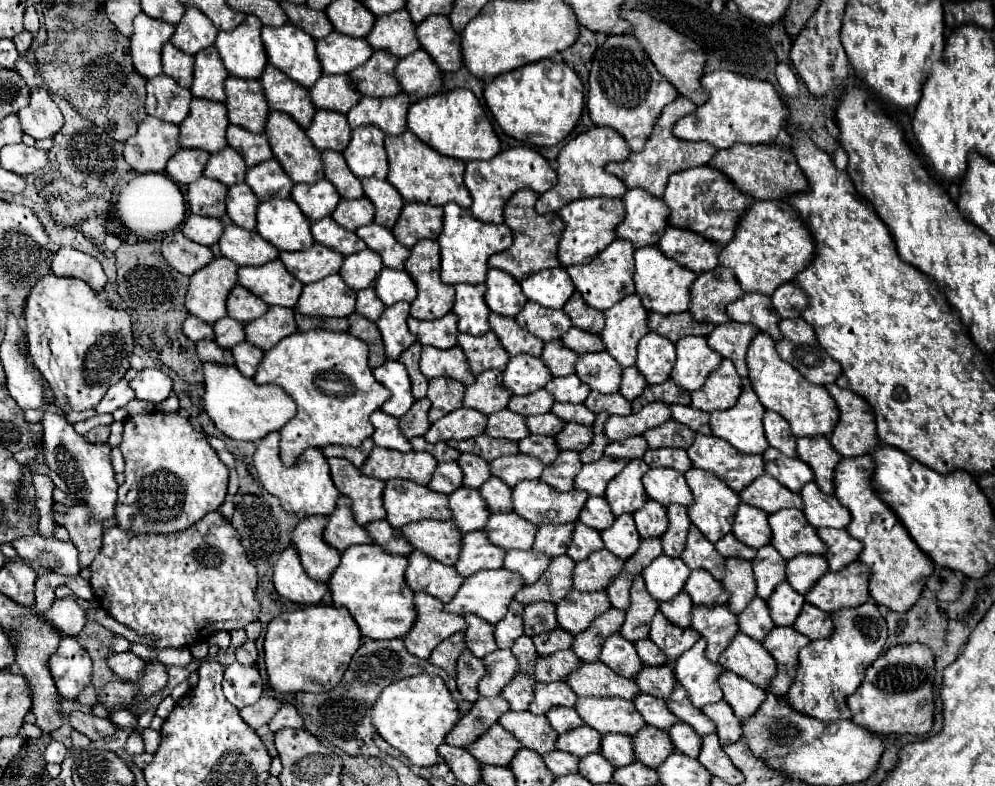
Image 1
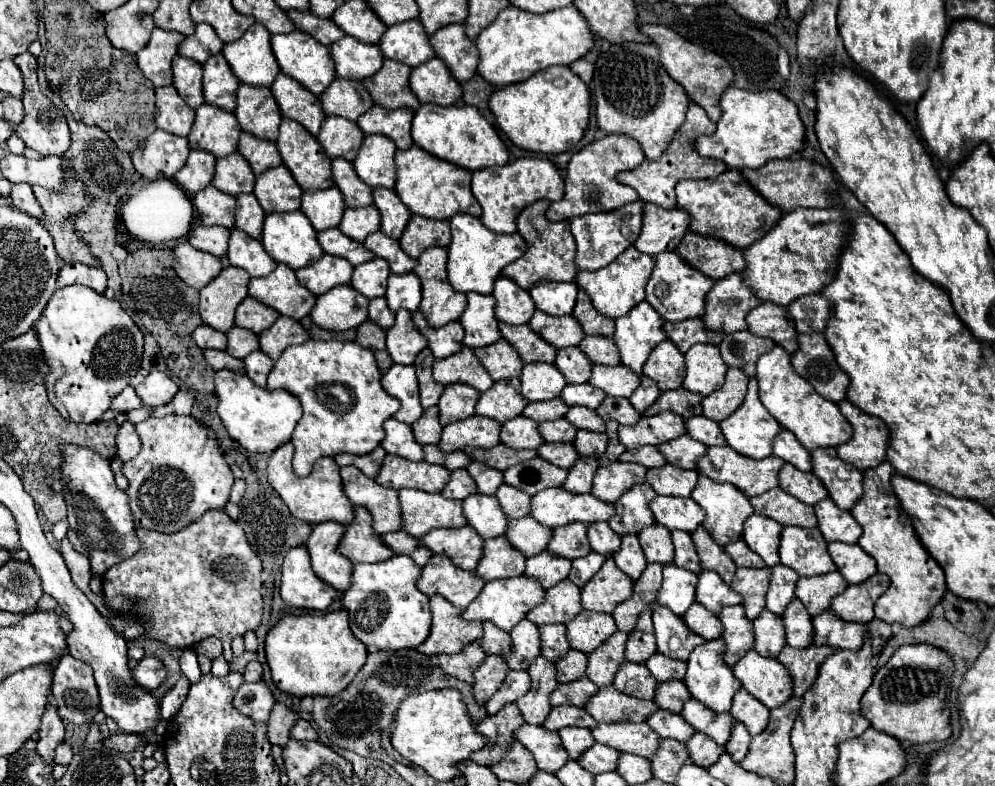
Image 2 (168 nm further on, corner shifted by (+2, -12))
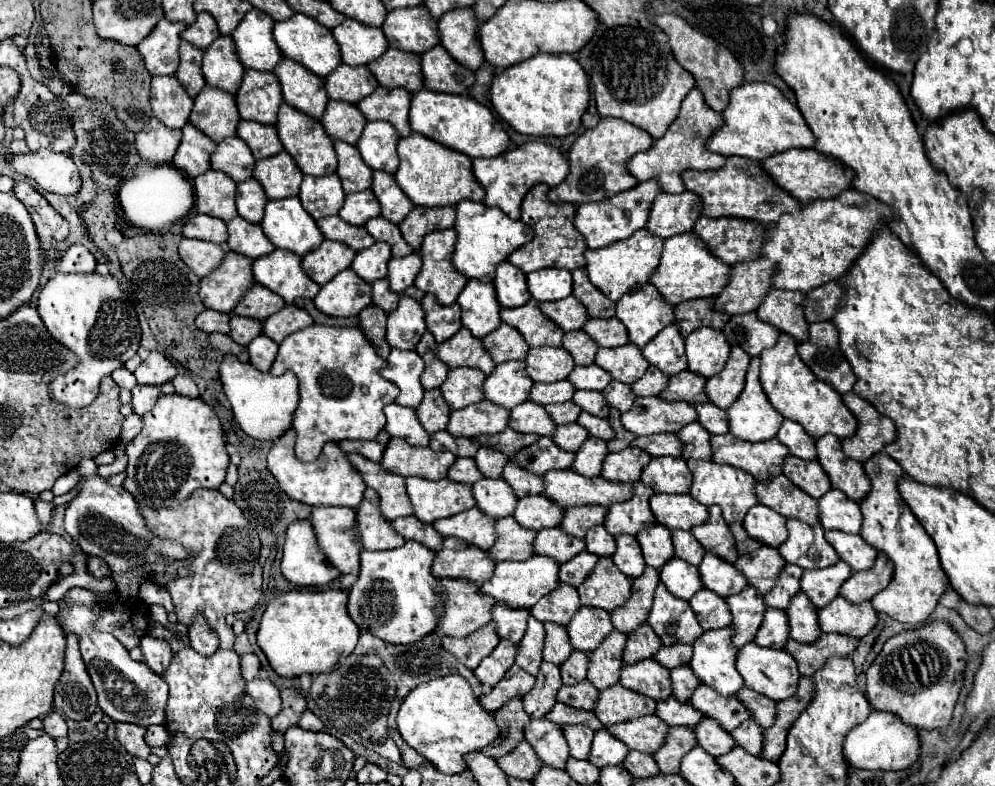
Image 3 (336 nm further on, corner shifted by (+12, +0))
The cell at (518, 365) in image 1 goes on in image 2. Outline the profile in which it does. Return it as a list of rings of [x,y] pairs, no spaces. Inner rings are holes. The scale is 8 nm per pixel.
[[[546,362],[524,364],[520,382],[522,382],[522,396],[528,402],[552,400],[566,386],[566,378],[560,374],[560,370],[552,368],[552,364]]]

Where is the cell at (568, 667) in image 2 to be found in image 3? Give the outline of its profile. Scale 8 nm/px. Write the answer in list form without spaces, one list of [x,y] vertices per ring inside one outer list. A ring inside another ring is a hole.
[[[574,650],[572,656],[560,666],[560,672],[562,672],[562,680],[564,680],[564,684],[572,686],[572,684],[578,684],[580,680],[586,680],[588,660],[590,660],[588,654]]]

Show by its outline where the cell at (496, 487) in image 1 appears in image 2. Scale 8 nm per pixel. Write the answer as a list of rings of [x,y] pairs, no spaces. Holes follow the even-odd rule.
[[[502,484],[494,496],[498,498],[506,518],[512,520],[512,518],[528,516],[528,512],[530,512],[530,496],[528,494],[520,492],[508,484]]]

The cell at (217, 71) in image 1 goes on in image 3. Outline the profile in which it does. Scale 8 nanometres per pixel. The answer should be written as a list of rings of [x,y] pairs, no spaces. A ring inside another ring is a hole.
[[[220,36],[212,46],[204,50],[204,78],[206,84],[236,94],[244,76],[244,66],[236,58],[236,46],[230,36]]]

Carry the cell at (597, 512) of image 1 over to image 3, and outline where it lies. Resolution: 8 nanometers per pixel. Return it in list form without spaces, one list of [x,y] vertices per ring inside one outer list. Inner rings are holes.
[[[594,526],[586,534],[586,550],[600,558],[614,556],[614,552],[616,552],[614,536],[608,534],[608,530],[604,526]]]

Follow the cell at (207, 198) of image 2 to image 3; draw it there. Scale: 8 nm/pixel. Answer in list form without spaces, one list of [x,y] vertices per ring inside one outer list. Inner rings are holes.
[[[208,170],[202,176],[194,178],[196,190],[196,210],[200,214],[208,214],[220,218],[224,222],[232,220],[236,212],[236,182],[218,170]]]

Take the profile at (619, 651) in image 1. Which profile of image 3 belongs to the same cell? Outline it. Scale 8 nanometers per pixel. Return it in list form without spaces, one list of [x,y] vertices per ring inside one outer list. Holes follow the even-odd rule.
[[[652,658],[642,660],[640,664],[624,666],[620,674],[620,684],[652,700],[664,700],[672,694],[670,670]]]

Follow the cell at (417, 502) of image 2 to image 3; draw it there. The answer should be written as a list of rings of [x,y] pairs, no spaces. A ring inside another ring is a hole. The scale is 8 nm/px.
[[[412,476],[406,480],[406,486],[410,502],[414,506],[414,516],[420,518],[424,524],[432,524],[434,520],[470,510],[476,504],[472,500],[472,486],[448,478],[430,482]]]

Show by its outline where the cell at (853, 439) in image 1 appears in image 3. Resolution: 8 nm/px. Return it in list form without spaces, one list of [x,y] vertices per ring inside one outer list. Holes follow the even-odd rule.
[[[854,392],[844,394],[844,404],[854,412],[858,418],[858,430],[852,438],[842,440],[842,448],[848,458],[864,462],[876,452],[882,452],[884,446],[896,440],[896,426],[894,422],[880,414],[870,402],[856,396]]]

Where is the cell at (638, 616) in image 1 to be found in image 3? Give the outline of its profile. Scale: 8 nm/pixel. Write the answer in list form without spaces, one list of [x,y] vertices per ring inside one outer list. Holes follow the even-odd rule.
[[[642,624],[634,634],[628,636],[626,648],[624,648],[624,662],[636,664],[640,660],[652,658],[662,648],[660,638],[654,634],[654,630],[648,624]]]

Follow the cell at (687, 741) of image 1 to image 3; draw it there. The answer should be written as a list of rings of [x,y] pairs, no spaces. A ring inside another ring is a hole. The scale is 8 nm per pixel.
[[[704,718],[694,728],[694,732],[696,732],[698,744],[712,756],[722,756],[724,752],[728,752],[736,746],[736,742],[732,740],[732,734],[724,732],[724,728],[720,728],[720,724],[716,724],[716,720],[712,720],[712,718]]]

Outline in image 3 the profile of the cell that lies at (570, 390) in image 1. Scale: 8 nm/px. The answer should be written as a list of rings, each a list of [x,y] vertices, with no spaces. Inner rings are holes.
[[[590,364],[576,366],[568,380],[580,390],[604,390],[612,382],[612,376],[610,372],[604,372],[604,368],[600,368],[598,364]]]

